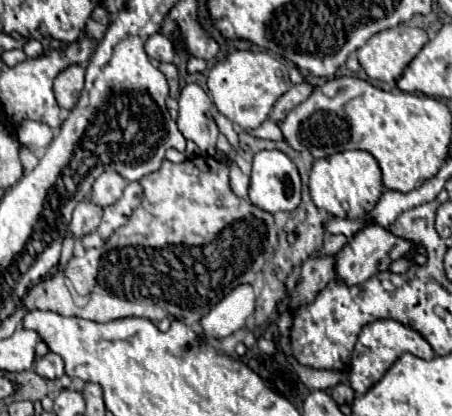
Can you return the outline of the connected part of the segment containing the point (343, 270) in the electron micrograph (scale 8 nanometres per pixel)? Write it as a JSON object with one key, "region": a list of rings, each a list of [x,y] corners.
{"region":[[[374,223],[366,225],[362,231],[358,231],[354,235],[354,239],[348,245],[344,245],[336,253],[336,275],[346,285],[360,285],[366,279],[370,279],[372,275],[376,275],[378,271],[386,271],[392,261],[404,257],[412,247],[414,247],[412,241],[396,237],[394,233],[390,233],[388,229],[384,229],[380,225],[374,225]]]}

